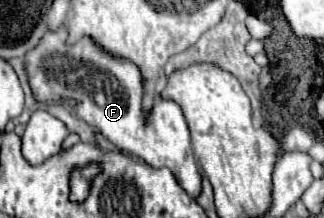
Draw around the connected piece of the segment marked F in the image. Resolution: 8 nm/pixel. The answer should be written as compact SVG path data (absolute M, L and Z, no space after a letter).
M63 22L57 30L45 32L35 50L31 50L27 58L23 58L23 64L37 102L69 106L69 100L73 100L75 104L69 108L79 120L99 130L119 150L143 158L153 168L167 166L181 188L191 198L197 198L197 194L201 192L201 176L193 158L185 116L179 104L161 98L161 94L155 96L155 102L145 116L145 86L139 66L127 62L127 58L115 58L115 54L99 50L99 46L91 42L91 38L81 38L79 42L67 46L67 22Z

